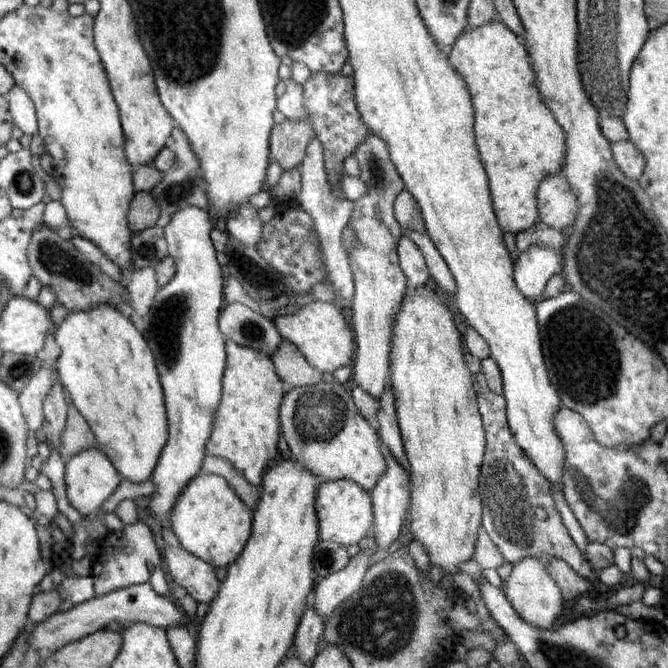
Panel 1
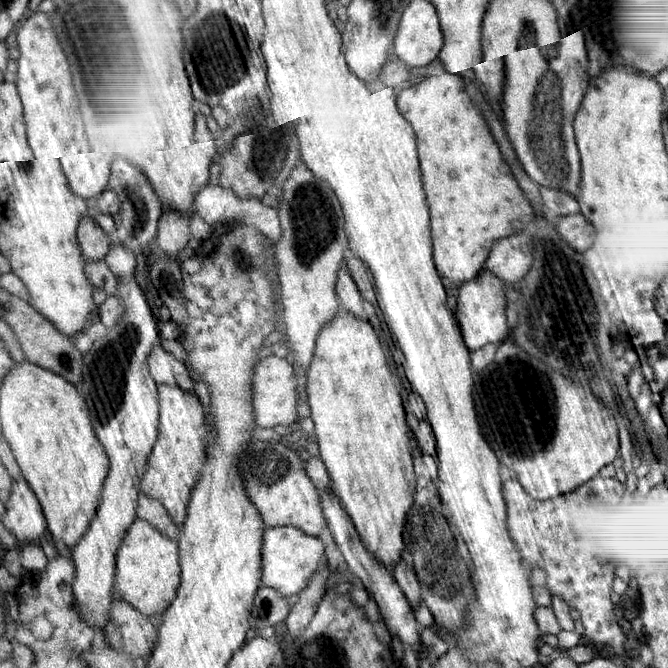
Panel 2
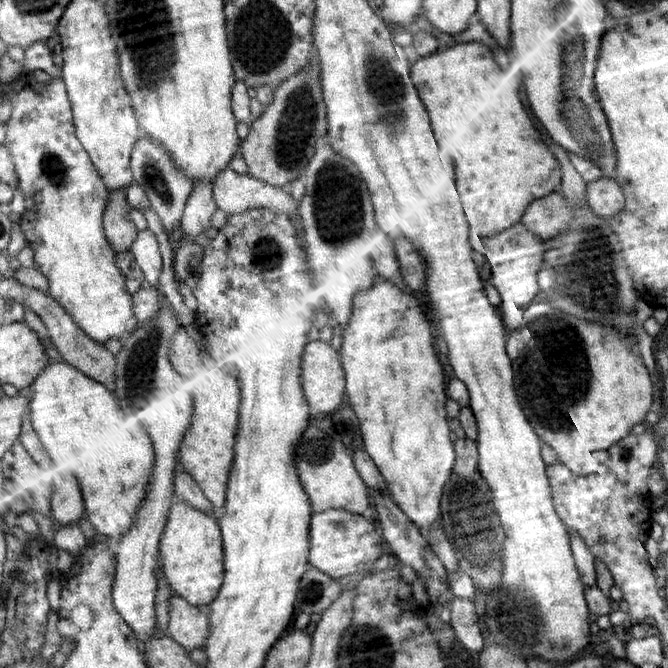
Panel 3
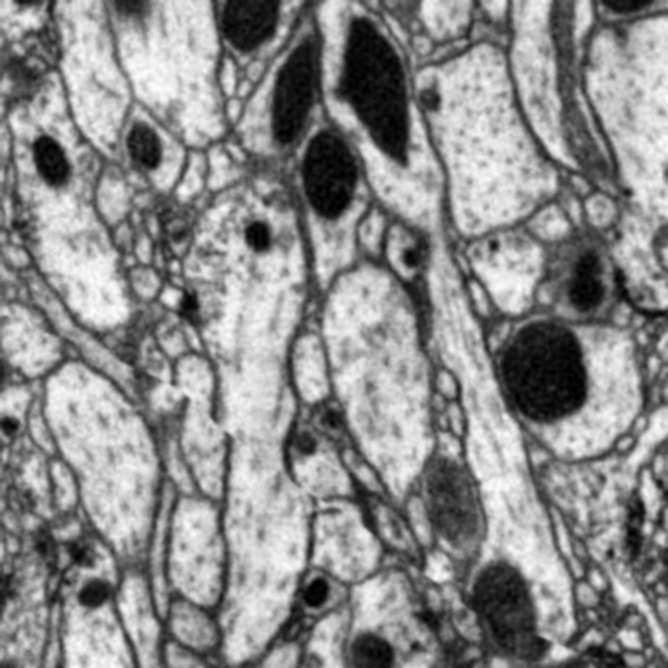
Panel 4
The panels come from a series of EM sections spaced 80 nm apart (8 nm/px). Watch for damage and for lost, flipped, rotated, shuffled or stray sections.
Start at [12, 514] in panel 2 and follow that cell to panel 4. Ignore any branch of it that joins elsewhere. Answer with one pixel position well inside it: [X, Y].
[67, 493]

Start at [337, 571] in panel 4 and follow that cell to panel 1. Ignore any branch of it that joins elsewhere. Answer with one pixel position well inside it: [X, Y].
[345, 510]

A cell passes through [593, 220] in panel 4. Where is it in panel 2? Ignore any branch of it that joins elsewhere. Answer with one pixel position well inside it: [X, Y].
[577, 229]

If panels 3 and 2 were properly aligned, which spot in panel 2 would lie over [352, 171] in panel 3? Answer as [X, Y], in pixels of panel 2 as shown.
[327, 180]

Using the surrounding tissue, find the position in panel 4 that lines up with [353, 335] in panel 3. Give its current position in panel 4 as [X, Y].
[336, 325]

